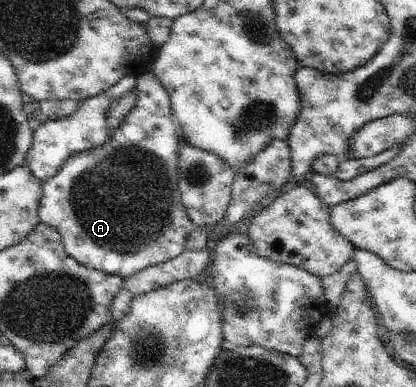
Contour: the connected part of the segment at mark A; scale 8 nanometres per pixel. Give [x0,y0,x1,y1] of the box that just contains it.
[38,71,194,279]

